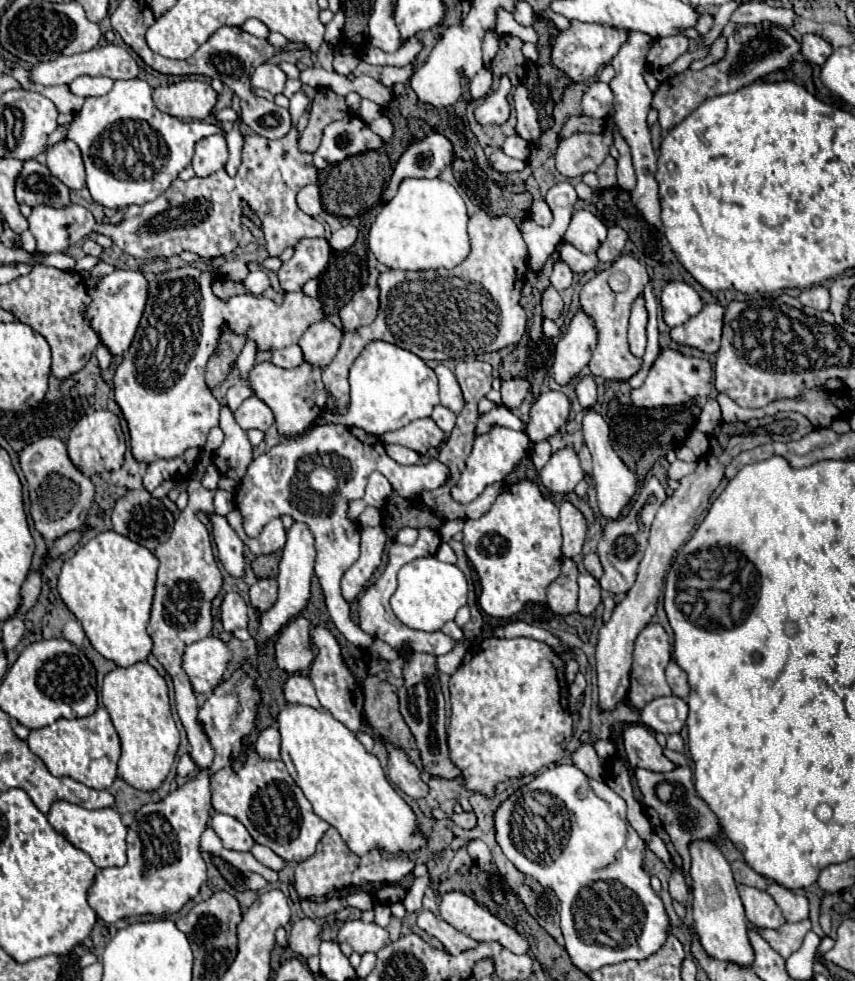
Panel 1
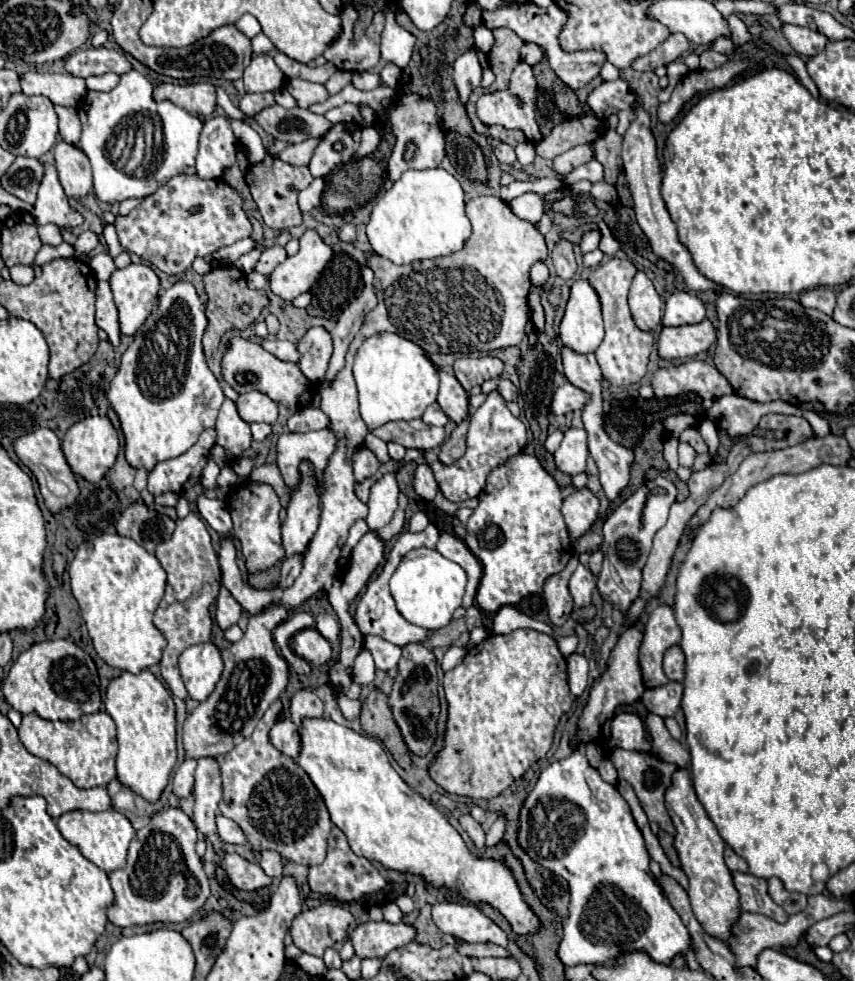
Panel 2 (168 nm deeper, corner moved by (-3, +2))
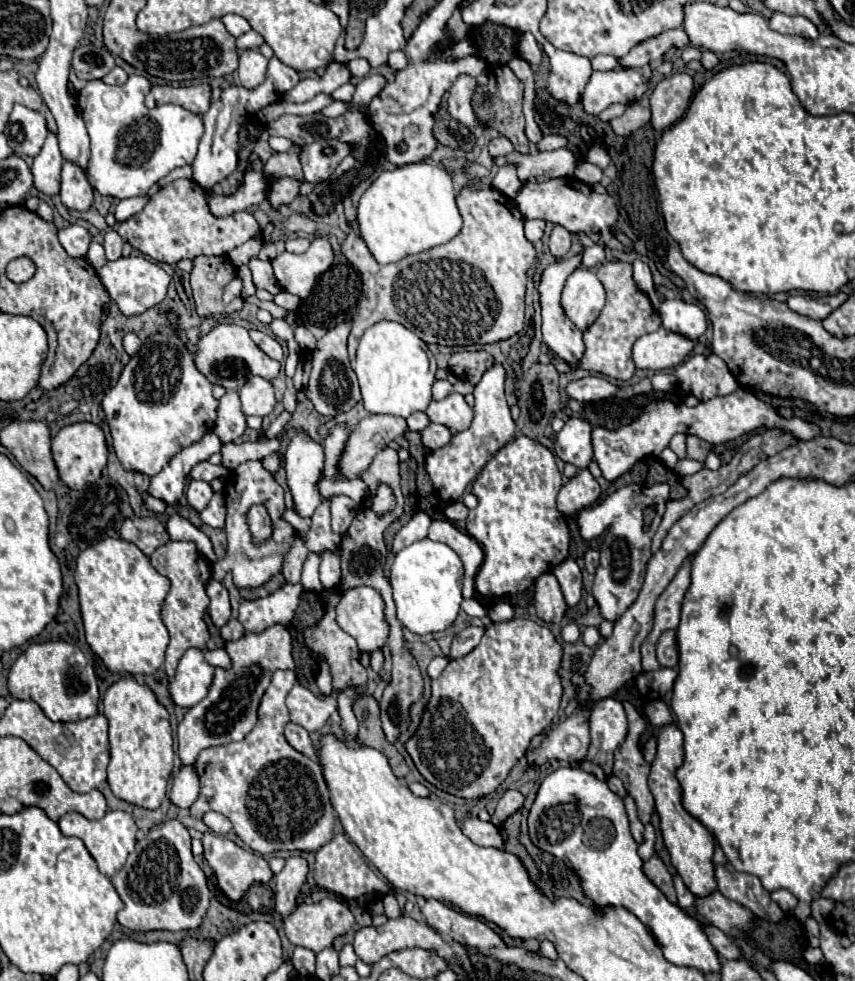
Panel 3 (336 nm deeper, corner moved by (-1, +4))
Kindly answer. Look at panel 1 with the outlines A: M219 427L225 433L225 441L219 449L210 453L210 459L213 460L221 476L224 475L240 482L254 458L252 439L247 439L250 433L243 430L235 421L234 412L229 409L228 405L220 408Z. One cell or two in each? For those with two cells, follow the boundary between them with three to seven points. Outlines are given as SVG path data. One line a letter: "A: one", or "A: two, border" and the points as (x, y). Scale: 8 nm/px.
A: one

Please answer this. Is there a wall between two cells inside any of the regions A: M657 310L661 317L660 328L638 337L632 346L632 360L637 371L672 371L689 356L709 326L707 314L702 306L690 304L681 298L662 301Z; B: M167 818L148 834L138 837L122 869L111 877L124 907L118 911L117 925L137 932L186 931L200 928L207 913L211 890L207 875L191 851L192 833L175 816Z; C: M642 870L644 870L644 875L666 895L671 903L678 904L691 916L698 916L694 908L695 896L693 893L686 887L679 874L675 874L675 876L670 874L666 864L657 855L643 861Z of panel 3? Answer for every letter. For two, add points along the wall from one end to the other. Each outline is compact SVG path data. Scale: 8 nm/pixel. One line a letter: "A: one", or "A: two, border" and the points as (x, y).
A: two, border (661, 326), (674, 332), (679, 332), (696, 342)
B: one
C: two, border (673, 876), (672, 883), (677, 903)

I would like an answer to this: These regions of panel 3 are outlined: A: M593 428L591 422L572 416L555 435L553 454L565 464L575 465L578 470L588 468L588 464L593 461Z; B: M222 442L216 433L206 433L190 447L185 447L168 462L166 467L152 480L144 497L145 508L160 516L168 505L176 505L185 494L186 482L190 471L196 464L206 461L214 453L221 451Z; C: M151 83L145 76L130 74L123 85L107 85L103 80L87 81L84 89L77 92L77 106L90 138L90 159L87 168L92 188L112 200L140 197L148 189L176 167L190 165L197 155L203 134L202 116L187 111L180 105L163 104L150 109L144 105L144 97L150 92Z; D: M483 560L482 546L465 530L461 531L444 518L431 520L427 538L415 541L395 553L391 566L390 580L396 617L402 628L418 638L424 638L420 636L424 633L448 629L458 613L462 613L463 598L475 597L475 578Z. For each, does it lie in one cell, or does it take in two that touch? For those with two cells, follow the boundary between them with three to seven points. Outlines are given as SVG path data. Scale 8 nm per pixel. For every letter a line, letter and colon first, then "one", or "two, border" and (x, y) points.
A: one
B: two, border (146, 495), (151, 494), (167, 505)
C: one
D: two, border (427, 538), (447, 544), (457, 554), (464, 571), (462, 576), (463, 597)

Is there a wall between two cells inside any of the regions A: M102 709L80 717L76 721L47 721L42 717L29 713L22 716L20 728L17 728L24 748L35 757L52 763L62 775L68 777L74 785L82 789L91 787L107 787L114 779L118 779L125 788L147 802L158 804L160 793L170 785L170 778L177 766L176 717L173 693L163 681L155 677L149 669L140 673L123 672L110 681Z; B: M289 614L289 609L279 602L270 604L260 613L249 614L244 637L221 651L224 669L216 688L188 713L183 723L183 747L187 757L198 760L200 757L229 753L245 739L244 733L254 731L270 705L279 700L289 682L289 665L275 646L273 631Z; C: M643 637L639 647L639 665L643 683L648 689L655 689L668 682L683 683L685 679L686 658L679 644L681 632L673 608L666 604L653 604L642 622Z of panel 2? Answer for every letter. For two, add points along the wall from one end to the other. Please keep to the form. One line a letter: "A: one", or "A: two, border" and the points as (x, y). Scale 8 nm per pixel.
A: two, border (102, 708), (115, 725), (118, 748), (114, 763), (117, 777)
B: one
C: two, border (678, 645), (673, 644), (670, 646), (662, 657), (662, 670), (669, 681)

